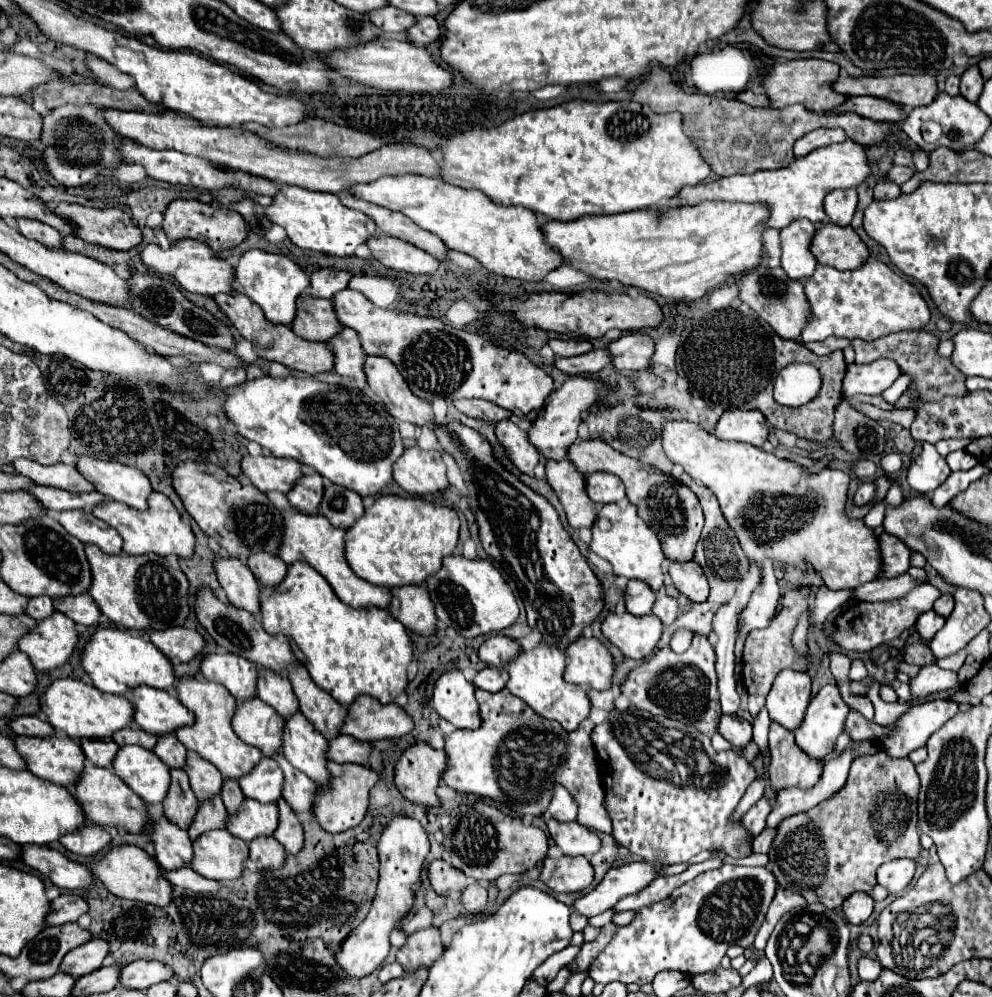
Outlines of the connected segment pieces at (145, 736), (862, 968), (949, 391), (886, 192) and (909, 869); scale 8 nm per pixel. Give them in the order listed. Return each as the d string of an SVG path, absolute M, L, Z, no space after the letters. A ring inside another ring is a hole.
M135 725L117 731L117 733L113 735L113 739L115 739L115 743L119 743L121 747L123 747L123 745L139 745L139 747L145 747L145 749L149 749L149 751L153 751L153 747L155 747L155 743L157 743L157 737L155 737L155 735L149 735L149 733L145 733L143 729L139 729L139 727L135 727Z
M861 957L859 963L857 963L857 969L859 969L859 977L865 979L865 981L873 981L873 969L881 969L881 965L871 959L871 957Z
M899 331L895 335L887 335L883 339L877 341L863 341L863 339L853 339L853 341L841 341L839 337L829 337L825 341L819 343L803 343L805 347L809 347L813 353L817 355L829 355L833 351L837 351L839 347L843 349L845 345L851 345L855 349L855 363L865 364L875 361L881 357L893 359L897 365L901 365L903 375L911 377L911 385L907 387L907 391L913 391L919 395L917 403L927 403L927 401L939 401L943 397L965 397L969 391L965 387L965 375L953 367L953 363L945 357L937 355L937 343L939 339L933 333L927 331Z
M881 179L877 185L875 185L875 199L877 201L883 201L883 199L895 199L901 195L901 189L899 185L887 181L887 179Z
M897 859L883 863L877 871L877 881L883 885L891 895L901 893L915 875L915 861L911 859Z

